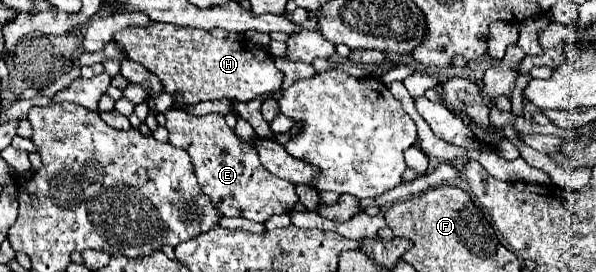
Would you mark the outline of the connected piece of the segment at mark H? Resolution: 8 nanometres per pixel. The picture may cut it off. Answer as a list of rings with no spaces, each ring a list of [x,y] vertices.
[[[149,23],[145,27],[127,27],[119,31],[113,35],[113,41],[123,49],[127,59],[141,63],[147,71],[151,71],[161,79],[163,91],[175,95],[173,109],[183,109],[189,105],[197,105],[201,101],[217,101],[217,99],[251,101],[263,93],[277,91],[283,81],[283,73],[275,67],[273,57],[265,49],[245,41],[215,39],[211,37],[211,33],[205,33],[201,29],[177,29],[177,27],[173,29],[173,25]]]

